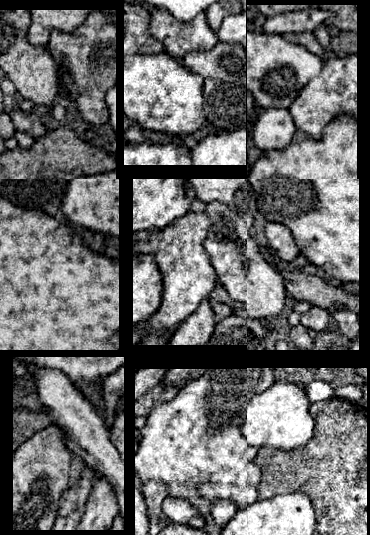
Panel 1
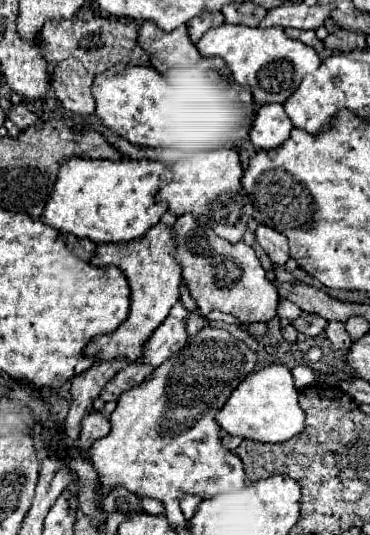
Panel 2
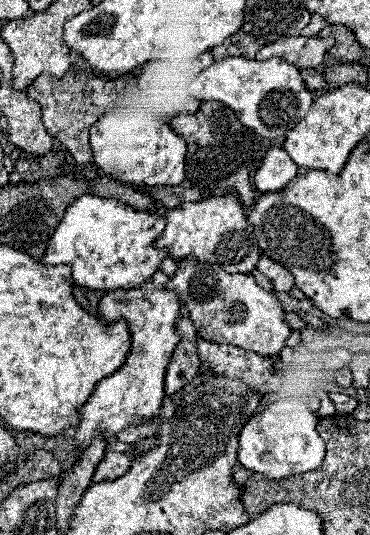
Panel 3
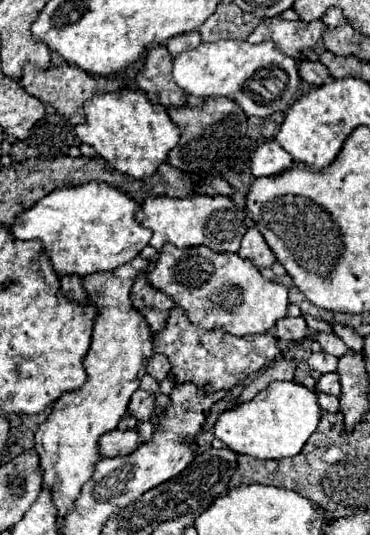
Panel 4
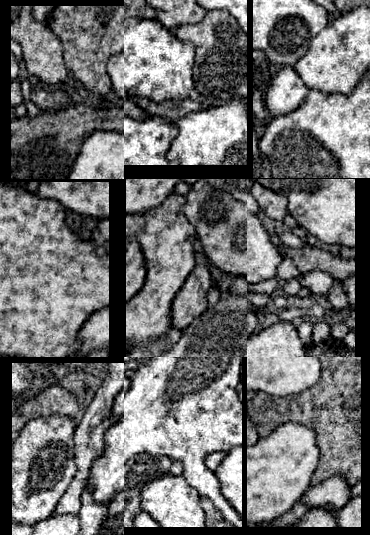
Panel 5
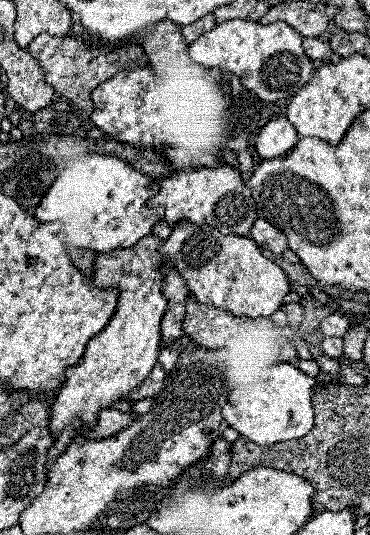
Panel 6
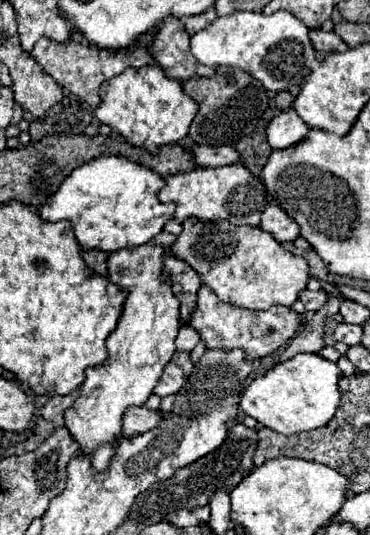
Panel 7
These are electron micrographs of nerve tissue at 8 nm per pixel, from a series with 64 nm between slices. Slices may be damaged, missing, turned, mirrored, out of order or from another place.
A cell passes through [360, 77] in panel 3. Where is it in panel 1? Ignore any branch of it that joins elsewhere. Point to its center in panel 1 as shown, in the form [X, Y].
[346, 44]

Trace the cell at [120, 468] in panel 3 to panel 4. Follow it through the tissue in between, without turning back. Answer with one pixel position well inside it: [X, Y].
[121, 443]

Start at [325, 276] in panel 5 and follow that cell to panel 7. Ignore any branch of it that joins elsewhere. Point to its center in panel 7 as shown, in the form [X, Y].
[353, 313]

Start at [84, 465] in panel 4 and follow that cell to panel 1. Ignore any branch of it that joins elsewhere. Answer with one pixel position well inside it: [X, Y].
[188, 277]

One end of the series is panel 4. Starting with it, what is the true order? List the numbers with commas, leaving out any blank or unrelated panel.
4, 7, 6, 3, 5, 2, 1

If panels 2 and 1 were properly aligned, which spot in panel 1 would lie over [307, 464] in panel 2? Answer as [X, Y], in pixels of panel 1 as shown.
[325, 475]

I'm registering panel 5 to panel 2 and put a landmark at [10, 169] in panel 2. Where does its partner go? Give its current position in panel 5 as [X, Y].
[31, 148]

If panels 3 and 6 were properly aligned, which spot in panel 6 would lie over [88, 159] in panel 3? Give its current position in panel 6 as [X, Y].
[88, 116]

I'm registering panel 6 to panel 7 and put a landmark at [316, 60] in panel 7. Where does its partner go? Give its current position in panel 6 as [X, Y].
[311, 71]

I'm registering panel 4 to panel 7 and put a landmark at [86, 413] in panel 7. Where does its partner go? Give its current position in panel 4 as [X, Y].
[57, 433]

